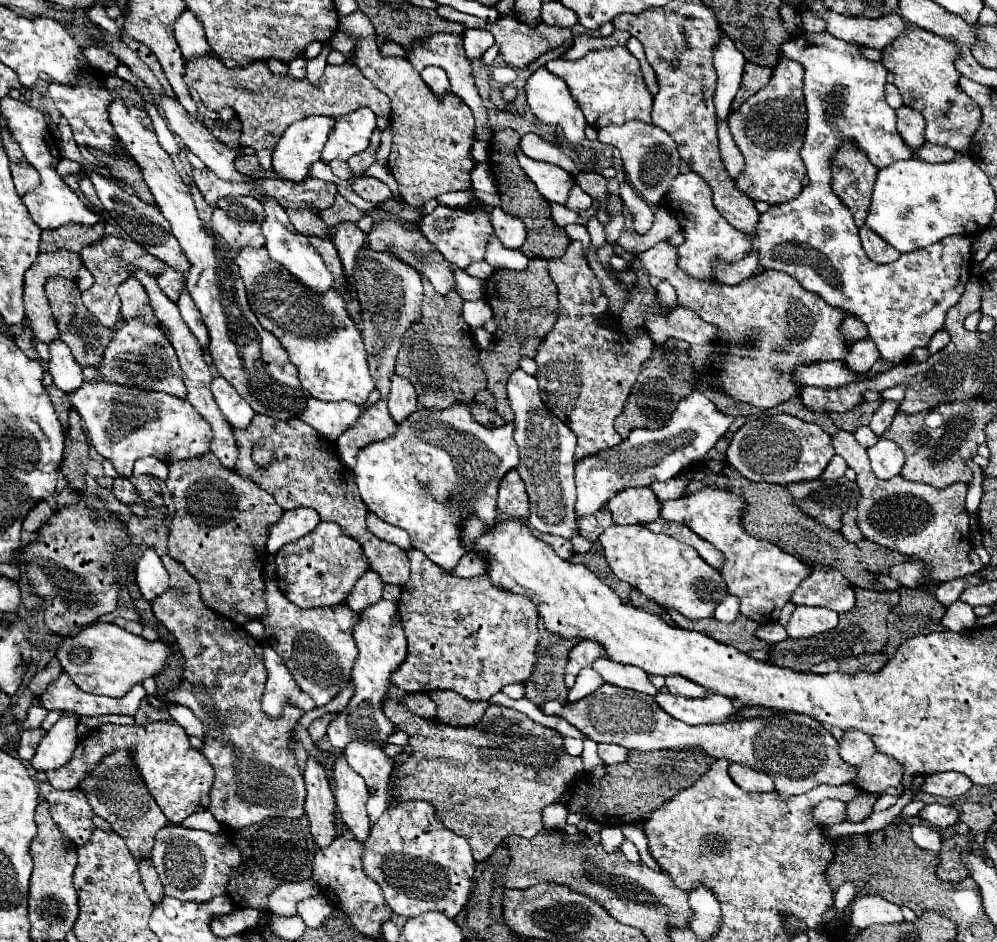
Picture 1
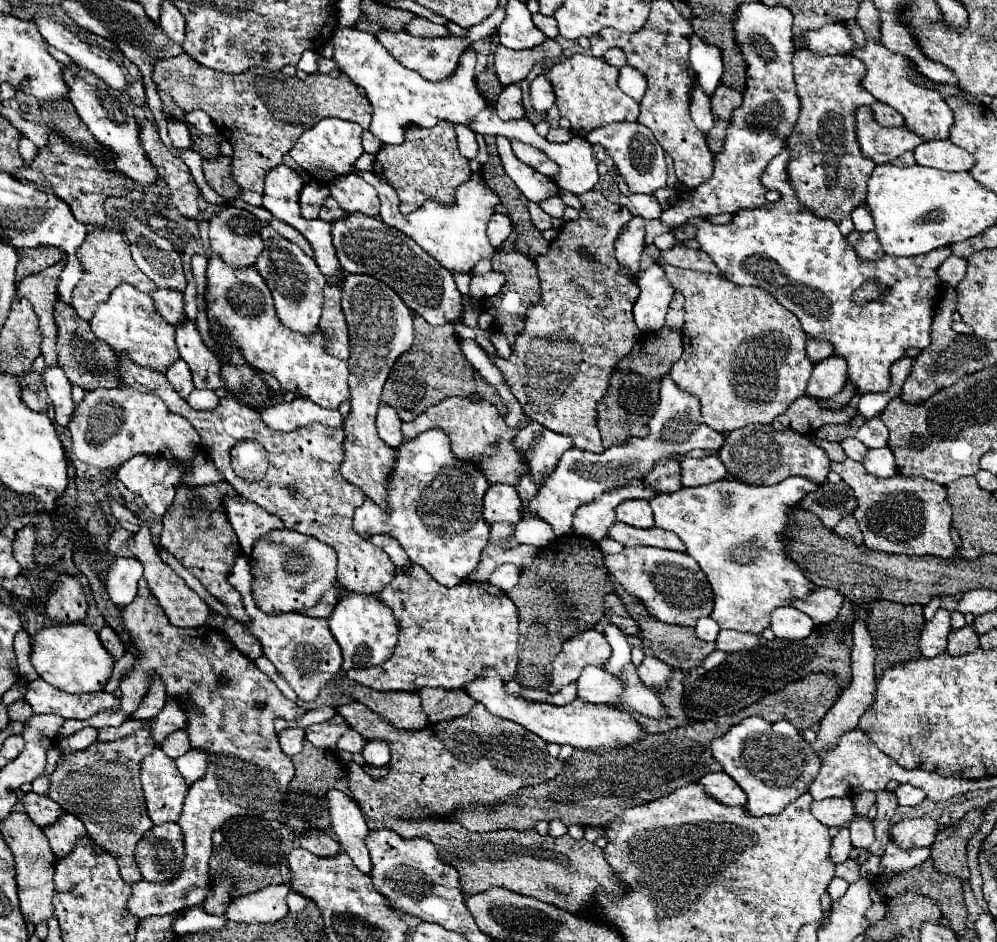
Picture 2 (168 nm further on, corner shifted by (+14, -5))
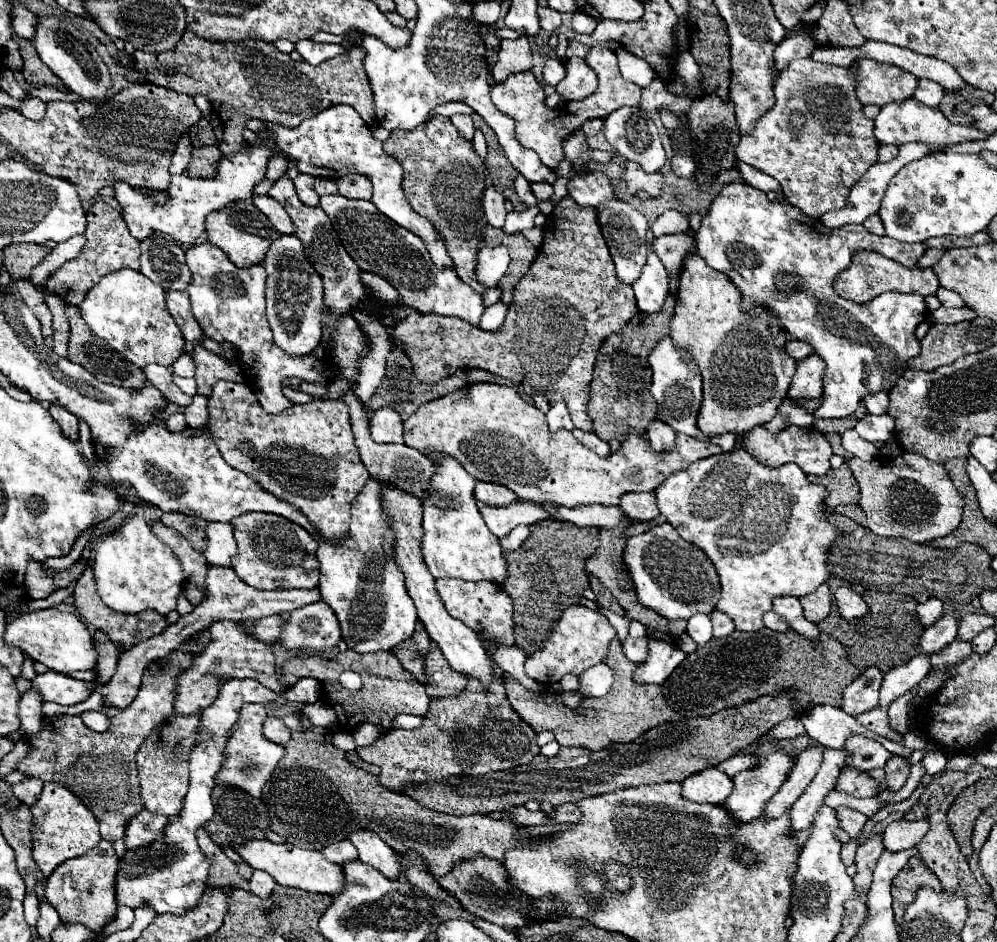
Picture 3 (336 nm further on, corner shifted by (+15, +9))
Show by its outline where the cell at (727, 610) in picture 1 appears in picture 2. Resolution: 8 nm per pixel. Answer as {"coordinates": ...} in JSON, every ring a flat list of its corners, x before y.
{"coordinates":[[710,616,700,618,694,630,696,630,696,636,698,636,702,642,714,642,714,638,716,638,716,636,718,636,718,632,720,632,718,624,716,624]]}

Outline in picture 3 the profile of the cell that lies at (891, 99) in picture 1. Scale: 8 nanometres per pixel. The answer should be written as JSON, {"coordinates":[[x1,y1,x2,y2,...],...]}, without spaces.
{"coordinates":[[803,58,793,60,779,74,781,76,775,80,775,106,765,114,765,118,757,120,753,134,741,136,741,142,735,148,735,156,737,160,773,176,781,184,787,200,805,214,819,218,825,212,841,210,847,204,847,196,853,184,857,184,869,166,877,162,879,150,879,142,873,136,873,120,865,118,863,106,855,96,857,68,855,64,835,66]]}

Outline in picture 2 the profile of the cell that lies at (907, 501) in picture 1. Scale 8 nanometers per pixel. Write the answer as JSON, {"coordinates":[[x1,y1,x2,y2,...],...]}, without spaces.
{"coordinates":[[846,458,844,462,832,462,830,468,842,476,842,480,854,490,858,508,854,512,862,534,864,534,864,544,870,550,882,550,882,552,894,552,894,554,930,554,930,556,940,556,940,558,952,558,956,552,956,546,950,538,950,520,952,520,952,508,946,498,946,486,938,482,928,482,926,478,914,478,904,474,894,474,890,478,874,478,872,474,866,472,866,468,860,462,854,462]]}

